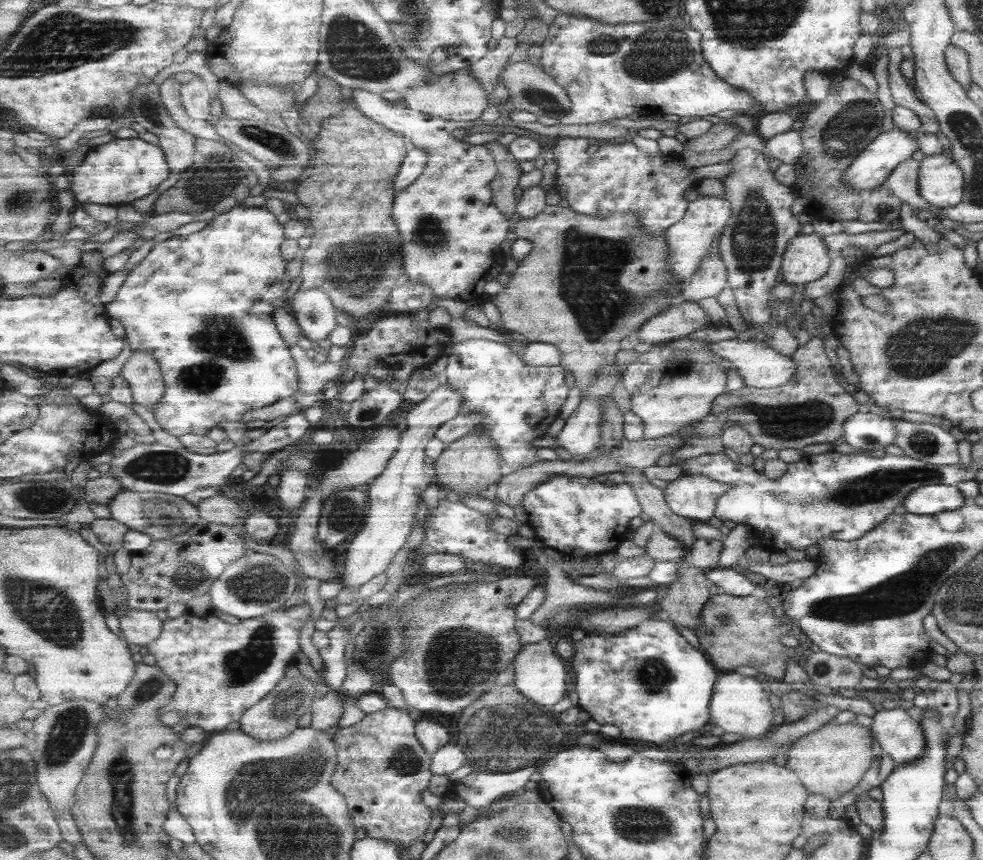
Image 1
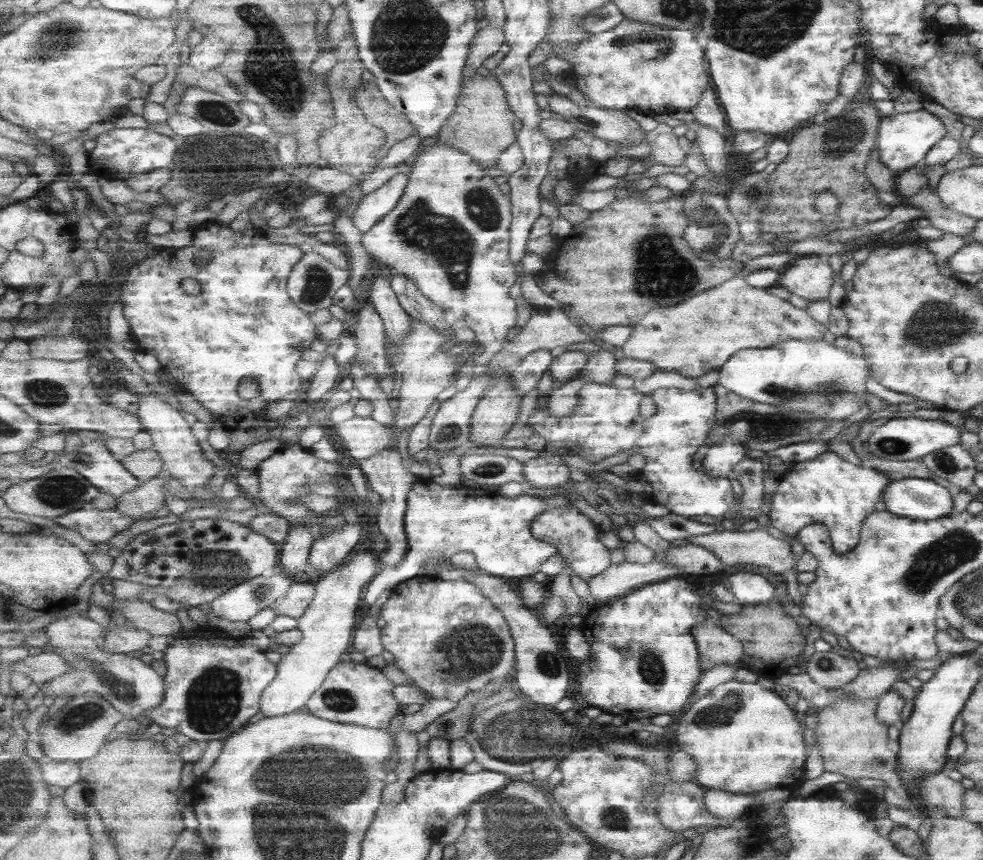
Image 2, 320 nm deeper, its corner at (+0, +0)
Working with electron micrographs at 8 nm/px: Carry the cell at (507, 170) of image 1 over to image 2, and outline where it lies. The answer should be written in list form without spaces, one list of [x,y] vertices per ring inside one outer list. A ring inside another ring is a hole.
[[[493,74],[475,75],[462,84],[458,106],[439,132],[437,143],[467,153],[485,169],[497,168],[498,158],[502,152],[517,142],[518,130],[513,128],[515,122],[516,114],[508,103],[506,90],[499,79]]]

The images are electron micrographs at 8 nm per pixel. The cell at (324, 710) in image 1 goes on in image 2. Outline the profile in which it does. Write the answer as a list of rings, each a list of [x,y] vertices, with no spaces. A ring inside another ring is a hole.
[[[343,661],[327,676],[306,706],[309,713],[325,720],[387,729],[390,728],[391,720],[399,714],[400,702],[395,698],[395,687],[381,669],[371,667],[366,662]]]

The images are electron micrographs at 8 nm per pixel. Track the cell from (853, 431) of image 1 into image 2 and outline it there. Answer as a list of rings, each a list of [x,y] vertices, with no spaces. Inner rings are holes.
[[[895,418],[887,424],[879,426],[867,438],[867,450],[883,460],[909,460],[923,459],[927,454],[941,448],[959,445],[960,434],[957,428],[942,420],[921,420],[921,418]]]

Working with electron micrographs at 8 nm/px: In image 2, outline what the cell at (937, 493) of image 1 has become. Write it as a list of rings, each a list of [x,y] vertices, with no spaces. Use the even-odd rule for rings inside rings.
[[[923,478],[889,481],[882,490],[884,509],[911,520],[935,520],[953,512],[949,491]]]

